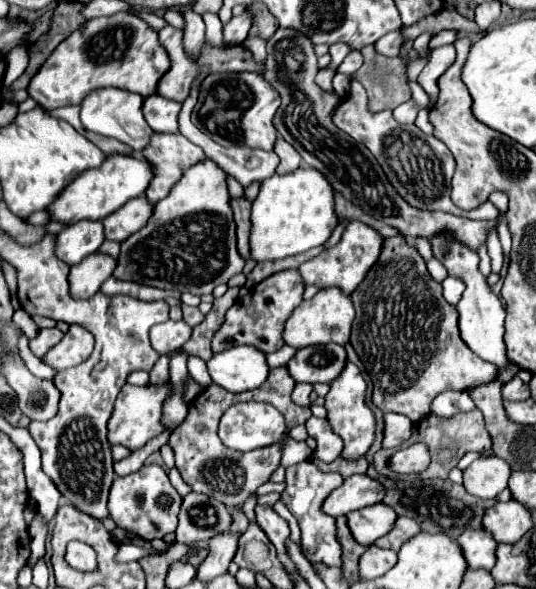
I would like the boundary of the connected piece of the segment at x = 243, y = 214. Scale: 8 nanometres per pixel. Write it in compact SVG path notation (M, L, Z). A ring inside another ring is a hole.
M231 197L231 209L233 209L233 221L237 225L237 249L241 257L249 259L249 215L251 215L251 201L243 197Z

